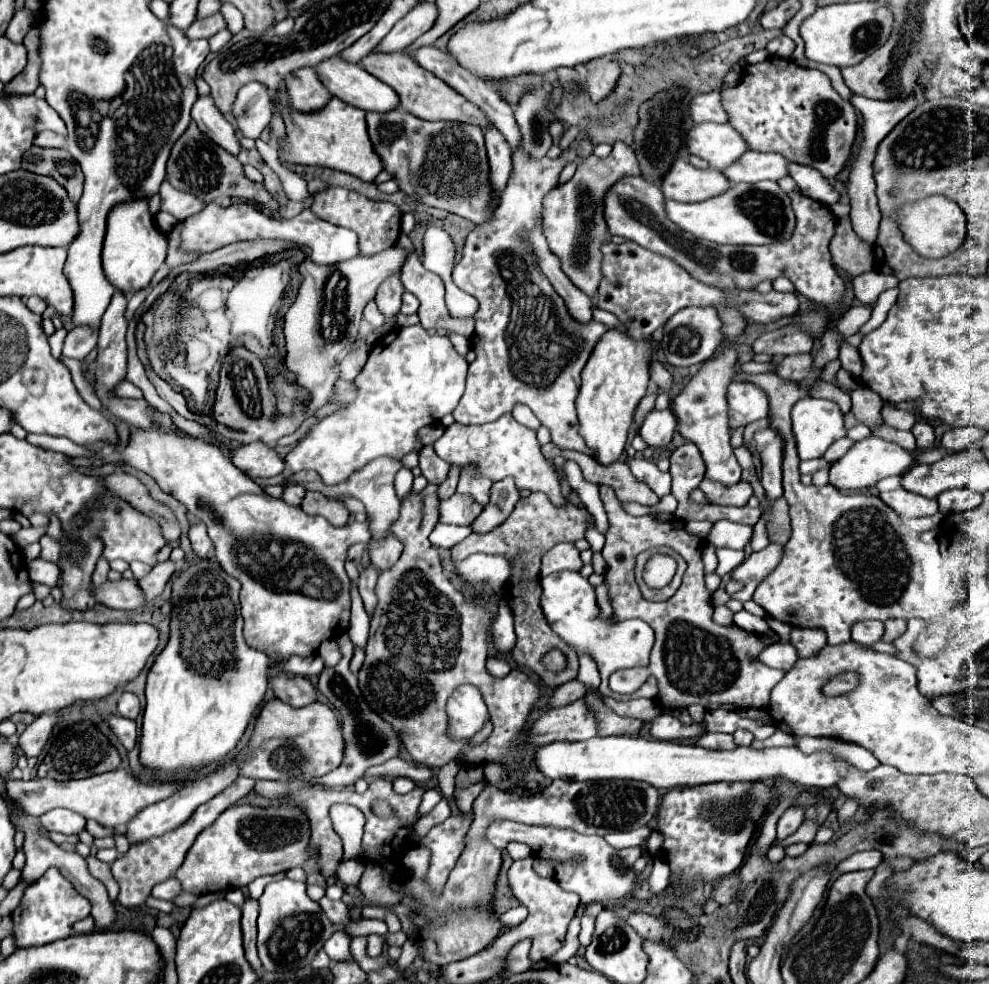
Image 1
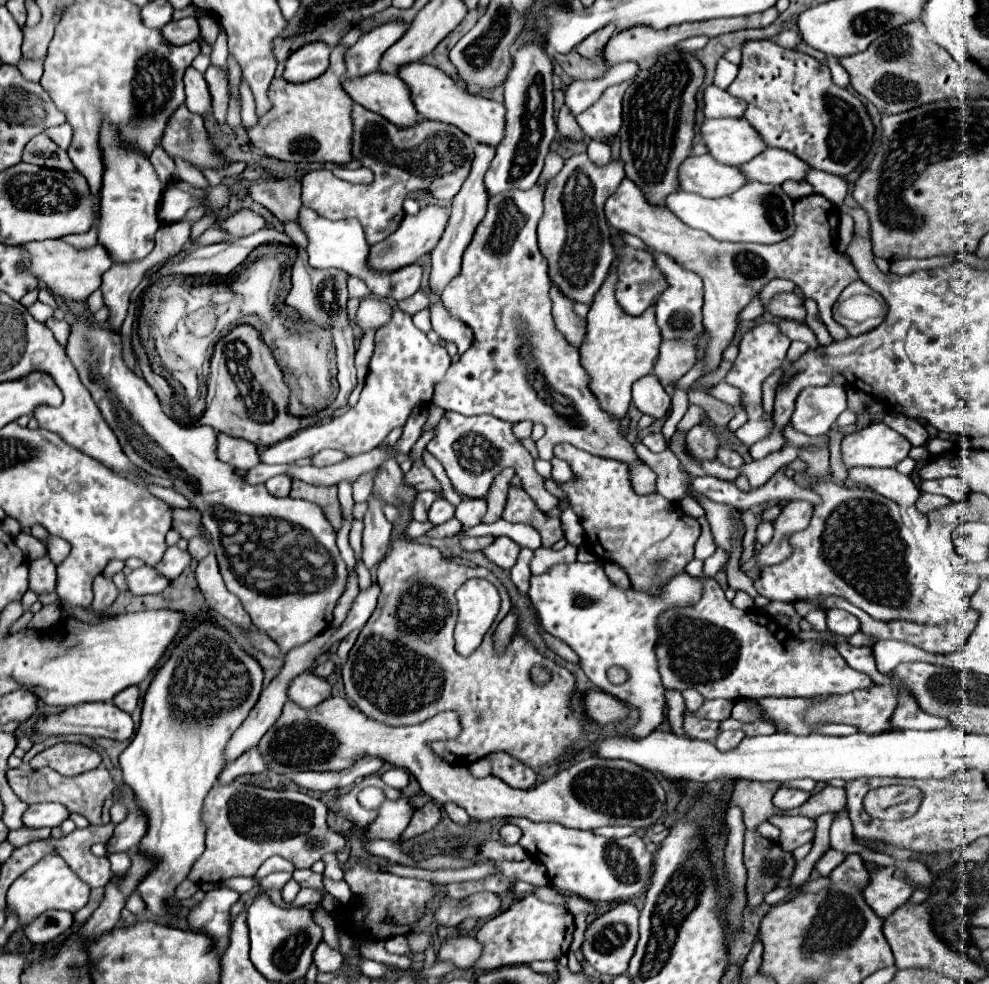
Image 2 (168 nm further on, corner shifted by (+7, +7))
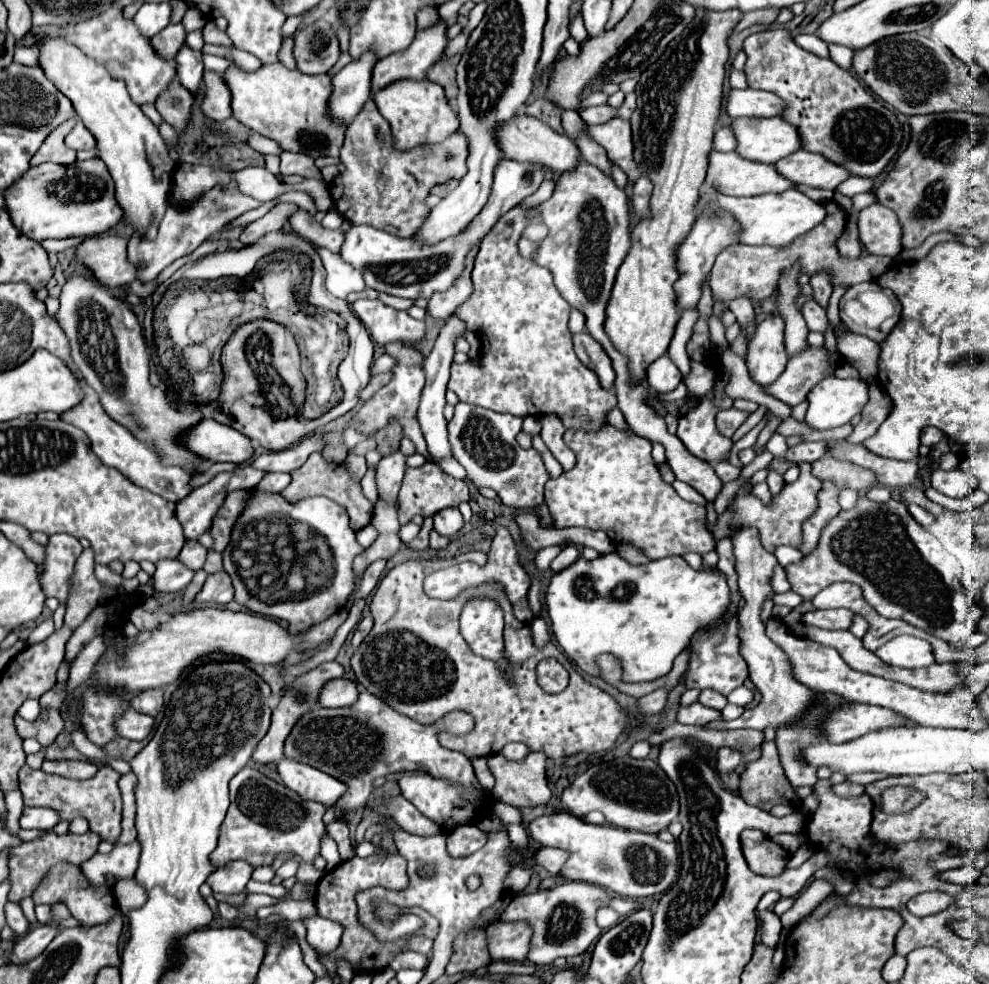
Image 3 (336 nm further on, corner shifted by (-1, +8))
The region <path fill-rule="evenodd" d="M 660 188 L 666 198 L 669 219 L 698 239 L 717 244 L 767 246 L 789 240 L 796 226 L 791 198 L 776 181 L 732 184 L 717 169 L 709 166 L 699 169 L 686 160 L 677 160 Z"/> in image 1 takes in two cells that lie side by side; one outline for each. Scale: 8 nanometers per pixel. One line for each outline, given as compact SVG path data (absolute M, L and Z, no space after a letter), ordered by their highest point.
M686 160L674 161L660 185L666 200L686 203L708 201L730 187L732 182L721 171L709 166L699 169Z
M771 180L732 184L725 193L708 201L686 203L666 200L666 211L669 219L683 231L717 244L767 246L789 240L796 226L789 194L781 190L778 182Z

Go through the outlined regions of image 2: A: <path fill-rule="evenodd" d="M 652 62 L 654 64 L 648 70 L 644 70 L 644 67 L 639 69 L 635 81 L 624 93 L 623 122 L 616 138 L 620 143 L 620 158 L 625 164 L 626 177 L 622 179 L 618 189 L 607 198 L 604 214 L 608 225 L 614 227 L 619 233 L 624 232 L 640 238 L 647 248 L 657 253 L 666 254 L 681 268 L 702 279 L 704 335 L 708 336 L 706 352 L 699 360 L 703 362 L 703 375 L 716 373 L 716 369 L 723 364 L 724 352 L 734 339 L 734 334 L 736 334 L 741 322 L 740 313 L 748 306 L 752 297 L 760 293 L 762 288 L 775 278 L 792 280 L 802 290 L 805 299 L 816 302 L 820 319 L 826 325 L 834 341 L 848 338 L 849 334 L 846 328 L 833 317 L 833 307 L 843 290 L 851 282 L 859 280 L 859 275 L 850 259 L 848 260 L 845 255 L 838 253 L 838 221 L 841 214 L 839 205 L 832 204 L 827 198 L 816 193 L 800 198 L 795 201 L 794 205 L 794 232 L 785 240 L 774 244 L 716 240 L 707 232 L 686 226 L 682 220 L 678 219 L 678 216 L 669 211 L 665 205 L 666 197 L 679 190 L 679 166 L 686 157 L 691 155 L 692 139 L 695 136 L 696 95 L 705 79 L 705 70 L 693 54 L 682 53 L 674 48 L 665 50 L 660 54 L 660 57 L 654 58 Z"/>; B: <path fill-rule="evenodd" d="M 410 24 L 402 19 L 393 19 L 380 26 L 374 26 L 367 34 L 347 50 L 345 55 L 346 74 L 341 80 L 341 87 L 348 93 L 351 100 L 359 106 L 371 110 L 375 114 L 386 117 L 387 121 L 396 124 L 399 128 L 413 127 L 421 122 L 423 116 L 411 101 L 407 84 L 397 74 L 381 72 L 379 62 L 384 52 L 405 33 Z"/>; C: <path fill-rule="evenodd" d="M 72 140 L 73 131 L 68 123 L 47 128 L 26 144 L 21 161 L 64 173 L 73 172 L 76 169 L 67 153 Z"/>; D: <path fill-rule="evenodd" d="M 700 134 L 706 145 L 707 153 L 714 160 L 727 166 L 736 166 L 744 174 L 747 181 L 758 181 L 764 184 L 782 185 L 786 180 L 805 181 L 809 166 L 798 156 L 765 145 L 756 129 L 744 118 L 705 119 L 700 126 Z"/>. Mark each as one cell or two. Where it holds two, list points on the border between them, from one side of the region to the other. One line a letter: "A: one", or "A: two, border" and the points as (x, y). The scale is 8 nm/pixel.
A: two, border (626, 177), (641, 190), (651, 203), (664, 205)
B: two, border (378, 69), (361, 75), (345, 79)
C: two, border (42, 133), (54, 142), (66, 151)
D: two, border (767, 147), (749, 160), (736, 166)

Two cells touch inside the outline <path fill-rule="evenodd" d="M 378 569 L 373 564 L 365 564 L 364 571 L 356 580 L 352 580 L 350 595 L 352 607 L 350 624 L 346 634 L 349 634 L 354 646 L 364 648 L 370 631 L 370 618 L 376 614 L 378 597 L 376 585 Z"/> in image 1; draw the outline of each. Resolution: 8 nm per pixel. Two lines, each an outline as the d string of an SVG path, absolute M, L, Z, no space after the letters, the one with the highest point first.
M365 564L364 571L356 579L359 594L363 598L363 604L367 614L372 618L376 614L378 597L376 595L376 585L378 581L378 569L373 564Z
M352 580L350 595L352 607L350 612L350 624L346 634L349 634L354 646L364 648L367 644L370 631L370 617L365 610L363 598L359 594L357 580Z

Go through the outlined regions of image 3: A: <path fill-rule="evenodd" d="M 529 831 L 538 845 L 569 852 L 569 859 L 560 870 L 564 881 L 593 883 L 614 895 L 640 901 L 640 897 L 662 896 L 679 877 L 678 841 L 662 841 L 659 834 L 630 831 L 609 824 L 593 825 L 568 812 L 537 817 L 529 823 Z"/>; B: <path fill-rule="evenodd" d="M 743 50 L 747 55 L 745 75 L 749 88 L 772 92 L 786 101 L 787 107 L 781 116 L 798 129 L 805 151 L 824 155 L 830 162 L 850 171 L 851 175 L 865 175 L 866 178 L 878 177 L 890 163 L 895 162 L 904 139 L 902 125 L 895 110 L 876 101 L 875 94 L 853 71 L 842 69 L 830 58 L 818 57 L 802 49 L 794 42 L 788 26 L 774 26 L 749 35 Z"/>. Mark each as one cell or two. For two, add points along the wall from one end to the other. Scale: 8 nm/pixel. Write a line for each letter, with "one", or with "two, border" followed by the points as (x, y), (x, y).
A: one
B: one

